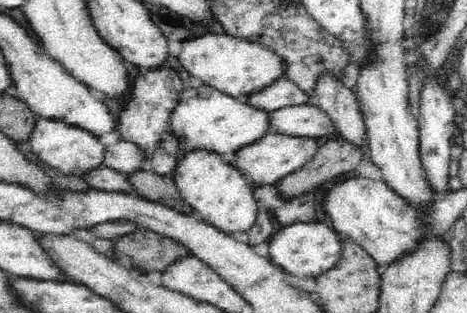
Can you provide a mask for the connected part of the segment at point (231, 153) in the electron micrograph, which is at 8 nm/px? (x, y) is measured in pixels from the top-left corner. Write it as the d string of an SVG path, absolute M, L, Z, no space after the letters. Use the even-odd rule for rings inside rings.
M203 84L181 92L179 103L170 117L170 130L179 140L181 153L193 148L207 148L220 153L223 161L231 163L239 149L270 133L269 117L269 110L253 107L244 99L231 97Z

